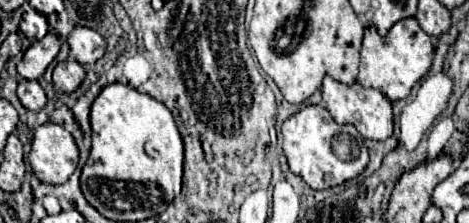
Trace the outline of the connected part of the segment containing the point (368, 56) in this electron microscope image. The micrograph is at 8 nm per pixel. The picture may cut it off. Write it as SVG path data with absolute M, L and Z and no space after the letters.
M407 18L397 22L389 30L389 38L381 38L377 30L367 28L361 48L361 66L357 82L363 88L375 88L383 92L391 102L403 100L409 96L411 88L427 74L433 60L433 44L431 36L427 36L415 18Z

